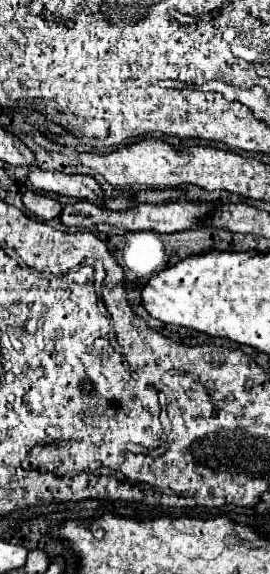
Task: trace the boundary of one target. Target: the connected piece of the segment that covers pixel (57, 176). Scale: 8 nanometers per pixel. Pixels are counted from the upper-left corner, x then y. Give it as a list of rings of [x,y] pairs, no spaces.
[[[33,169],[27,177],[33,189],[45,193],[59,193],[67,197],[87,197],[89,201],[101,201],[103,191],[91,175],[67,175],[61,171],[43,171]]]

